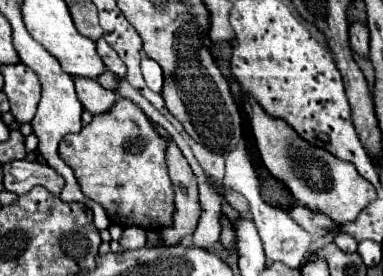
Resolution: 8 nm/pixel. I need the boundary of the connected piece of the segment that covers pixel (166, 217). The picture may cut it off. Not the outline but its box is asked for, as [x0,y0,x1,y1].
[60,98,174,230]

